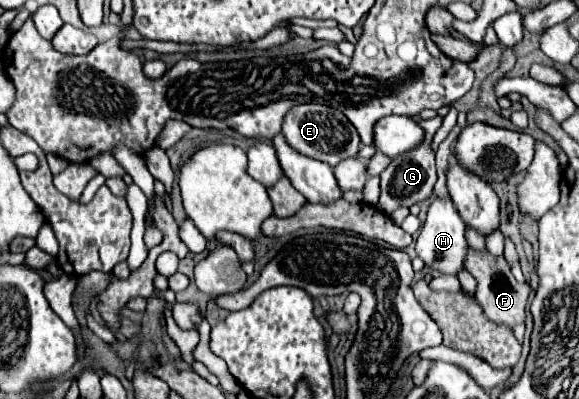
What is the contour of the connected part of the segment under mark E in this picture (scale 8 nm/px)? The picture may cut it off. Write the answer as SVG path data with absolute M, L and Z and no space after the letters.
M299 104L289 112L289 122L283 122L283 136L287 144L303 156L327 162L329 166L337 166L345 158L355 158L359 154L361 138L355 126L335 108L325 104Z

